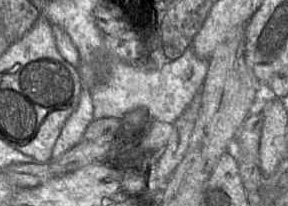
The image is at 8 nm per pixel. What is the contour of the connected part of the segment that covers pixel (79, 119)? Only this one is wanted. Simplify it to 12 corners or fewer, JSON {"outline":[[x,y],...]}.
{"outline":[[83,87],[77,109],[53,147],[55,159],[83,140],[94,120],[89,89]]}

